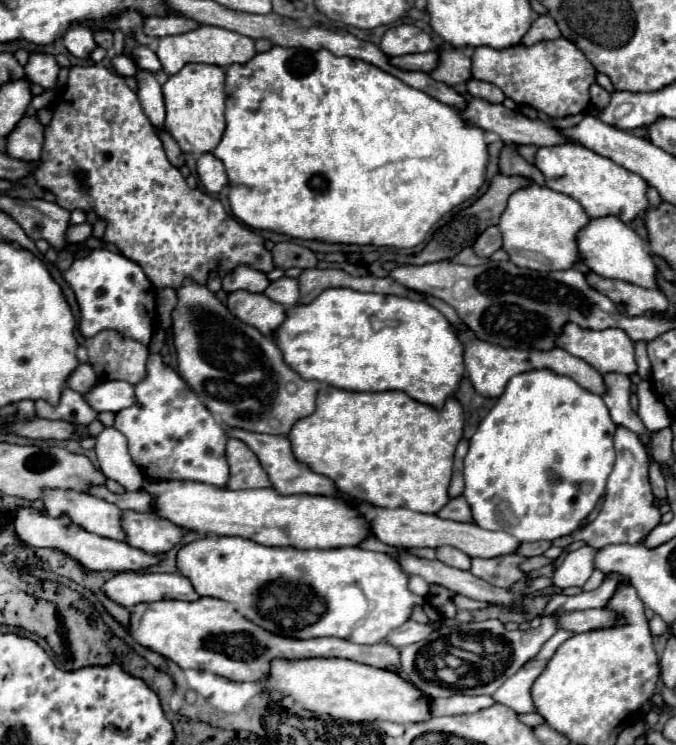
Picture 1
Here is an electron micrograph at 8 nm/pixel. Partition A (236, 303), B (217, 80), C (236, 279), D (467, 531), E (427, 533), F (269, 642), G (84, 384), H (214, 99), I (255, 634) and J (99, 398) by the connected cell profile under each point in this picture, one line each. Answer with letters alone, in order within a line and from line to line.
A
B H
C
D E
F I
G
J

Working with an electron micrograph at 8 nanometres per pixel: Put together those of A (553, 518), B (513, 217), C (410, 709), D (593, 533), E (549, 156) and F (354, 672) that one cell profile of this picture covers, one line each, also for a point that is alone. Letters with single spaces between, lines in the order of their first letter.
A
B
C F
D
E

